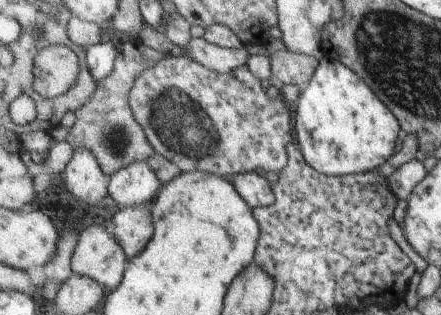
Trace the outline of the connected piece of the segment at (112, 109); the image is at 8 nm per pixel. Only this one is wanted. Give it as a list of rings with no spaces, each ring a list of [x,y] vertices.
[[[139,39],[124,43],[118,48],[116,64],[110,76],[98,83],[98,88],[88,104],[75,112],[76,120],[70,129],[68,141],[75,149],[92,150],[106,176],[114,176],[134,162],[146,162],[150,156],[156,154],[156,148],[148,140],[142,124],[136,120],[130,99],[134,83],[140,75],[148,68],[156,66],[166,56]]]

